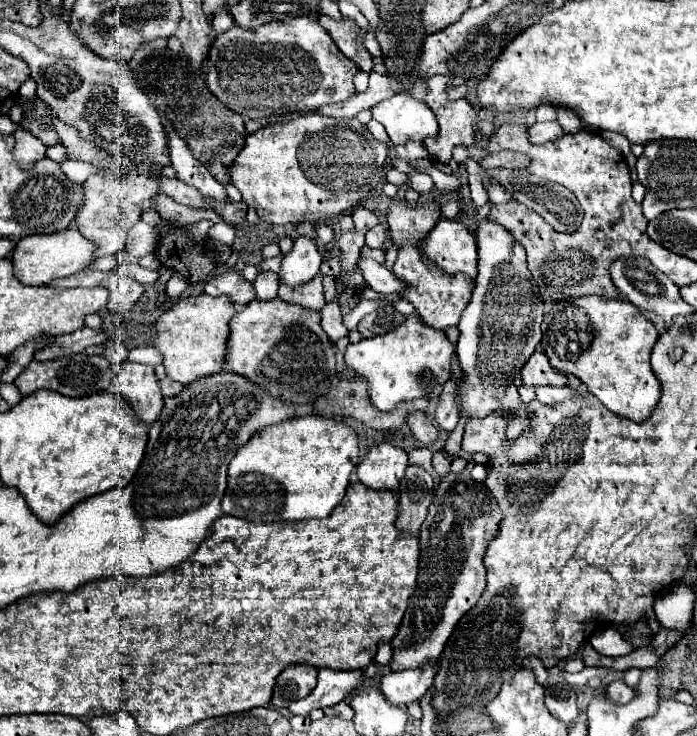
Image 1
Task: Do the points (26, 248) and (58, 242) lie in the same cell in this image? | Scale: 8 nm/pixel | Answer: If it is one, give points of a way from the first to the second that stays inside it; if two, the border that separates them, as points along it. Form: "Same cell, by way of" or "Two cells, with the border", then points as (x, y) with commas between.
Same cell, by way of (42, 244)

